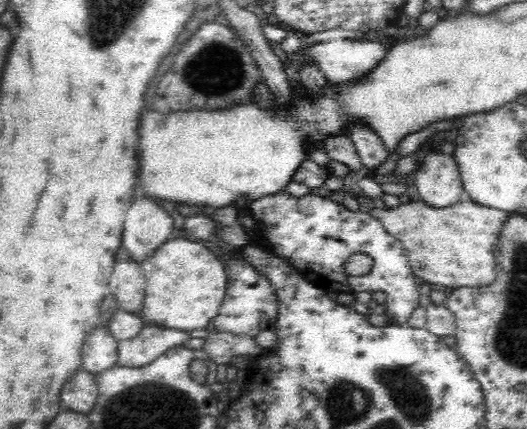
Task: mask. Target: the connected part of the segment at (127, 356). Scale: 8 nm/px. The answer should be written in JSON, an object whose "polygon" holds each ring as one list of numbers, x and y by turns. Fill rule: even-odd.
{"polygon":[[149,325,139,335,128,340,118,341,117,365,139,367,152,363,168,349,187,341,185,331,171,331,162,326]]}

